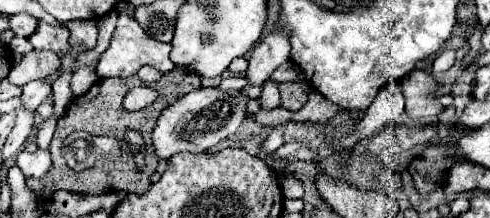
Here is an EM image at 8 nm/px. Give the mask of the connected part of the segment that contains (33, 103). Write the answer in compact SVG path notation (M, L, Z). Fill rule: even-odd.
M38 78L22 86L20 100L28 110L36 110L50 94L52 94L52 82L48 78Z

